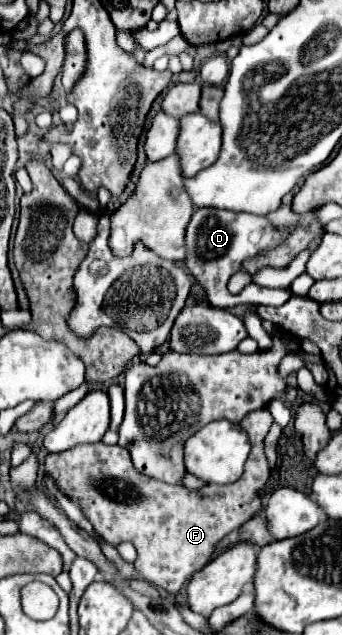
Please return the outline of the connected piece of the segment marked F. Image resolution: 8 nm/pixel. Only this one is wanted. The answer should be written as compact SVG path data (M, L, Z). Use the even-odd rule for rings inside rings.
M267 408L249 412L243 422L241 428L249 434L251 440L251 454L249 454L249 462L245 464L245 474L233 482L233 484L225 484L225 486L217 486L217 484L207 484L203 490L189 490L183 486L169 486L165 482L157 482L141 472L135 470L133 462L131 462L131 454L129 450L121 448L121 446L107 446L103 442L95 442L95 444L85 444L85 446L75 446L73 450L65 450L59 454L49 454L45 458L45 478L49 478L53 482L53 486L63 492L67 498L77 500L85 518L95 526L97 534L111 546L117 546L125 540L133 542L133 546L137 548L137 560L135 560L135 568L141 574L141 578L149 580L151 584L167 590L169 594L177 596L183 586L191 580L191 576L195 572L199 572L215 554L217 544L235 528L241 528L247 520L251 520L257 512L261 512L261 498L259 498L259 488L265 486L267 478L269 478L269 466L265 462L265 454L261 450L263 438L269 432L273 424L273 416Z

